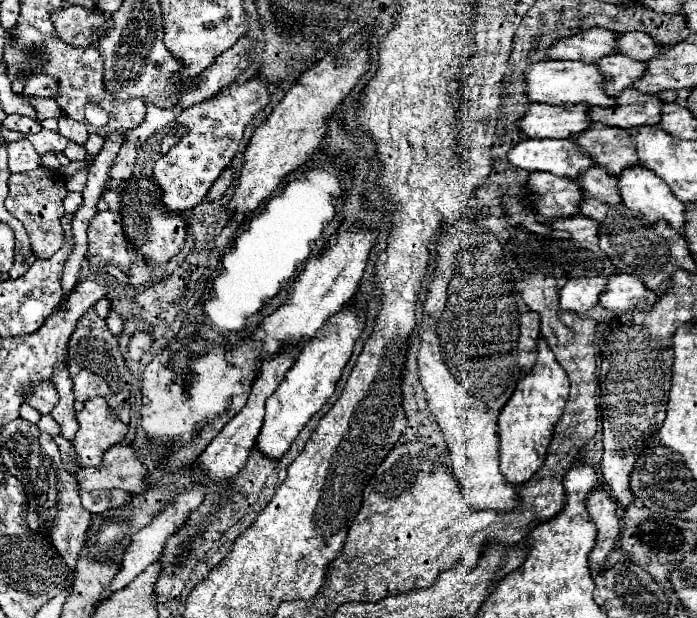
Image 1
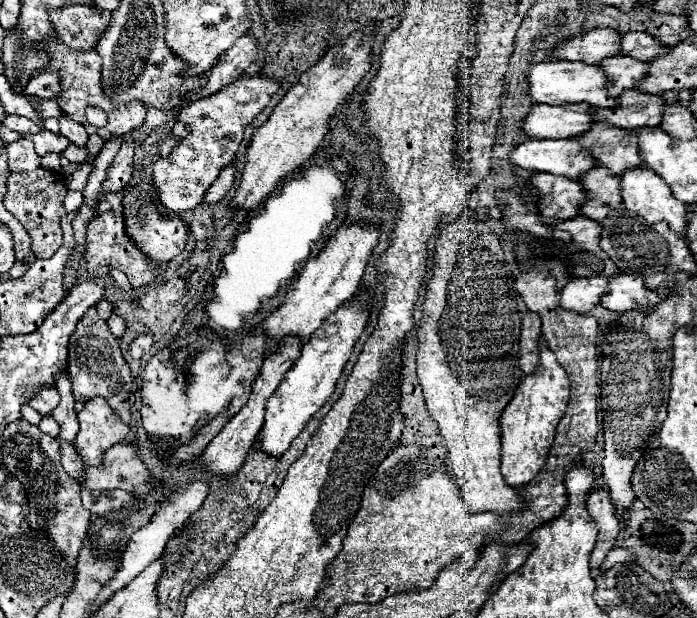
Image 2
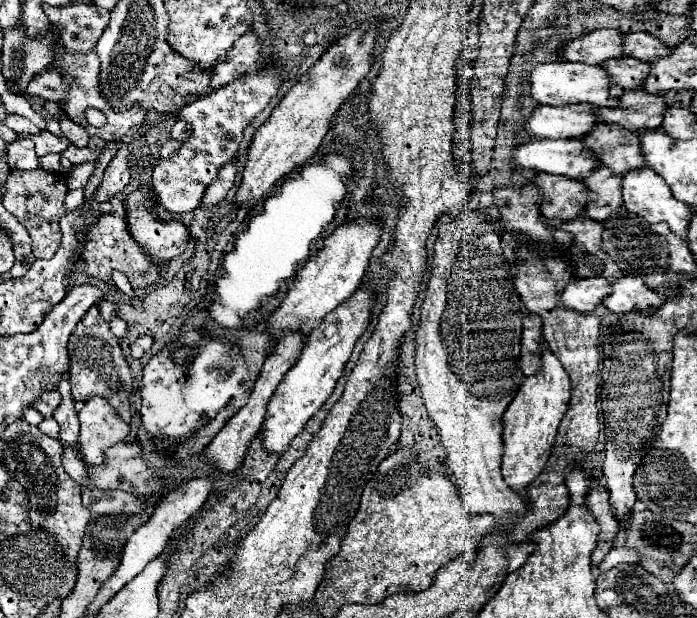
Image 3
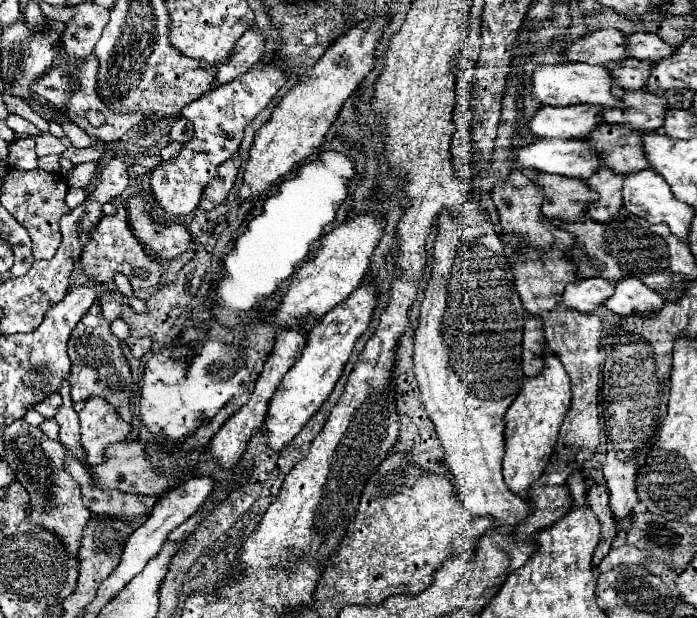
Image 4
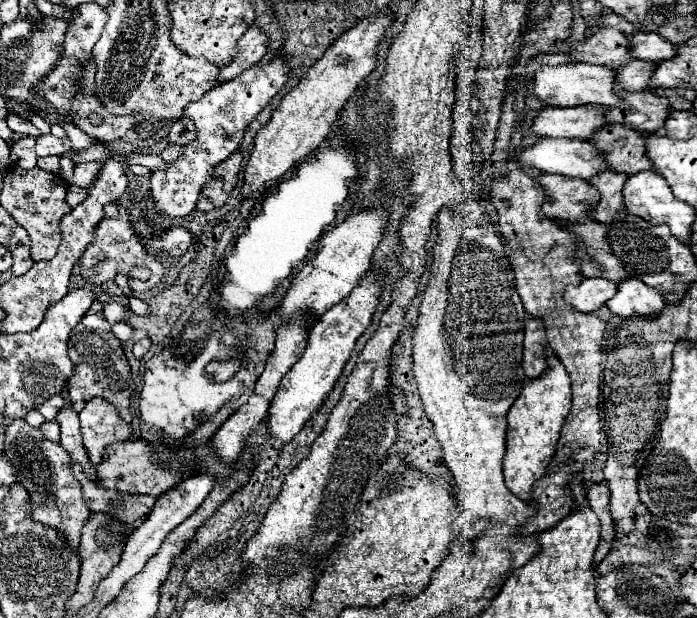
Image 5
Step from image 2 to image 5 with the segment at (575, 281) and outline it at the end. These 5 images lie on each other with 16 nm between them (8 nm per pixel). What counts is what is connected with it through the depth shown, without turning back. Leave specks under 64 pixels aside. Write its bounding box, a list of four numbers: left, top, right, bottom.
[564,278,616,312]

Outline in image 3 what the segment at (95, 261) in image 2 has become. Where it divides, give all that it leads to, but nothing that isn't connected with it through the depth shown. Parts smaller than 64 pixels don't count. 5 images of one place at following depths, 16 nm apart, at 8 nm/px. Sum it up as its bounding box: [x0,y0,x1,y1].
[84,196,160,290]

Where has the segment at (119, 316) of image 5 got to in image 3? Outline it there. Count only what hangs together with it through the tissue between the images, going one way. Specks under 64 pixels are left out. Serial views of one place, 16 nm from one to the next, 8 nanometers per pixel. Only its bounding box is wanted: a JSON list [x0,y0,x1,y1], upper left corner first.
[100,302,120,320]

